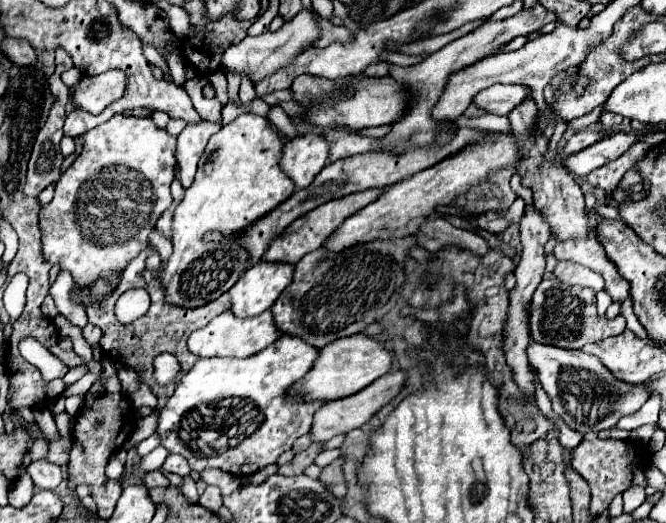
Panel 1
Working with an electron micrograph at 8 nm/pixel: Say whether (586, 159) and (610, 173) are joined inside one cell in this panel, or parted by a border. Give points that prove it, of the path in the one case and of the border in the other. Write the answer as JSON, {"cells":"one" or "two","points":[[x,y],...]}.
{"cells":"two","points":[[584,180],[588,173],[598,169],[598,167],[603,167],[610,161],[614,161],[614,159],[623,155],[631,147],[631,144],[639,140]]}

